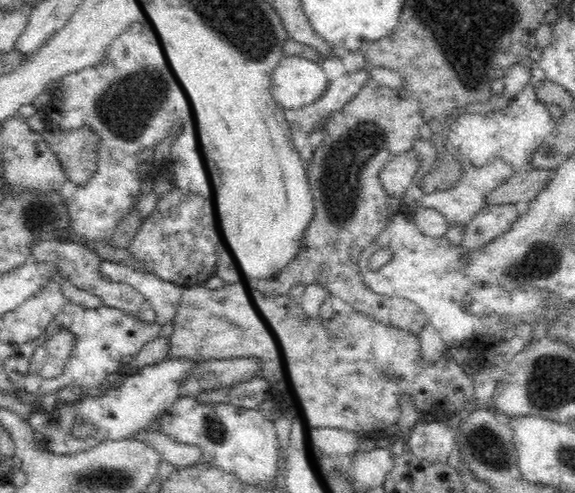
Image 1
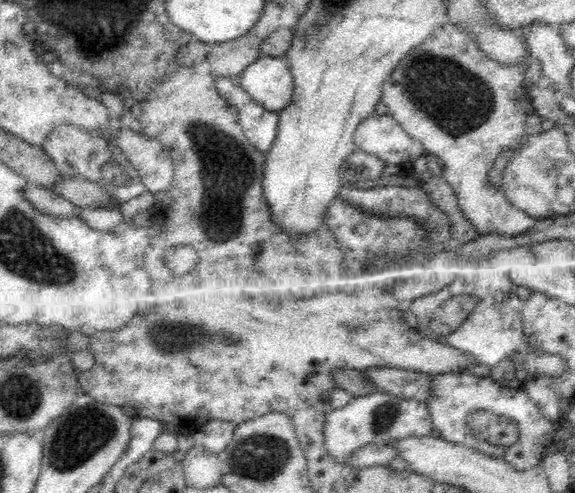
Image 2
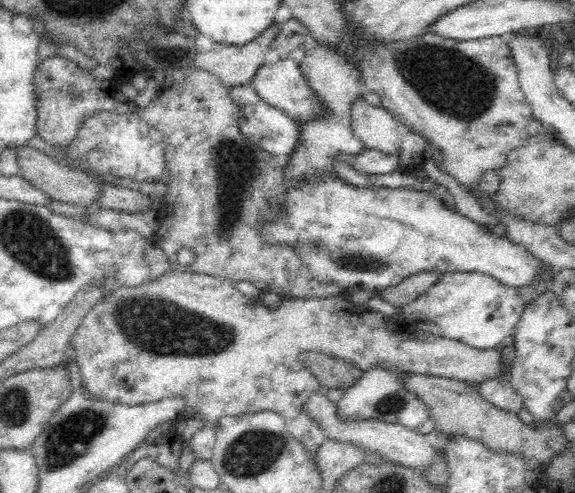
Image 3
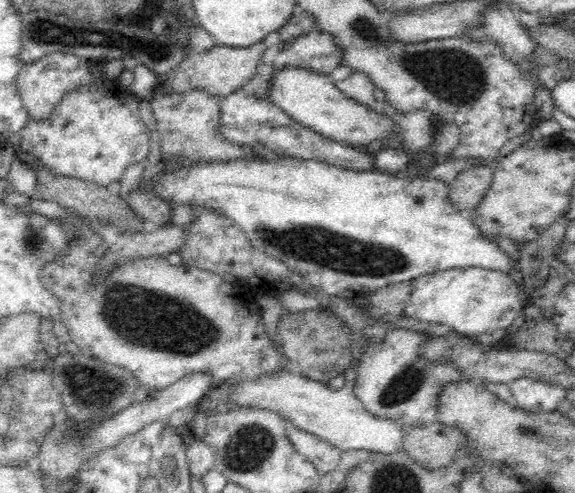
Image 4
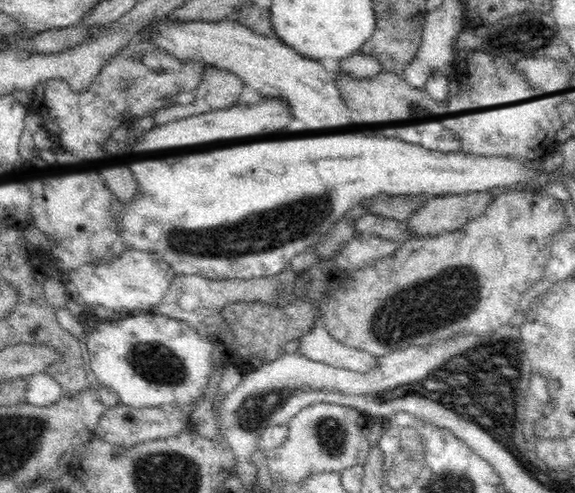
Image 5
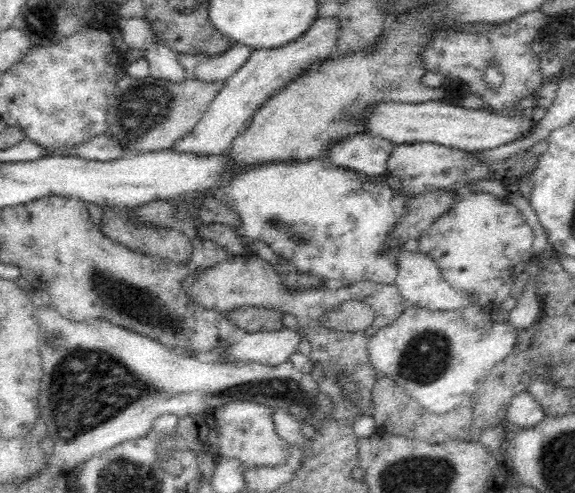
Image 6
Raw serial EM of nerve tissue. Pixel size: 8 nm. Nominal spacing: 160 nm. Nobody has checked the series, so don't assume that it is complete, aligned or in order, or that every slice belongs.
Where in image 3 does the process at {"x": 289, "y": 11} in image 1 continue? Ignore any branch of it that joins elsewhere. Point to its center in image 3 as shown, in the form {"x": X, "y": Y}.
{"x": 234, "y": 65}

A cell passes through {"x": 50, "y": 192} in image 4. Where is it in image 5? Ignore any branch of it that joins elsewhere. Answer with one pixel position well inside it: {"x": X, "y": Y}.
{"x": 441, "y": 214}

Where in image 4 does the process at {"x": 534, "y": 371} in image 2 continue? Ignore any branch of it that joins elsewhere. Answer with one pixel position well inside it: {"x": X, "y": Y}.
{"x": 475, "y": 301}

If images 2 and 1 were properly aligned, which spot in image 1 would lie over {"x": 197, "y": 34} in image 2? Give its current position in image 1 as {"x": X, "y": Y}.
{"x": 364, "y": 38}

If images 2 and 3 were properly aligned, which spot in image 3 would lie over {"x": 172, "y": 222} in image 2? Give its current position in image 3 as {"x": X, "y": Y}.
{"x": 176, "y": 222}

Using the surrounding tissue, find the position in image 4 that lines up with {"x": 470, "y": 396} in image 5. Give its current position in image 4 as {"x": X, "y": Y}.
{"x": 103, "y": 401}

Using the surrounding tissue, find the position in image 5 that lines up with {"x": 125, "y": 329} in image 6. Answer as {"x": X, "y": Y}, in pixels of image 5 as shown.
{"x": 448, "y": 322}

